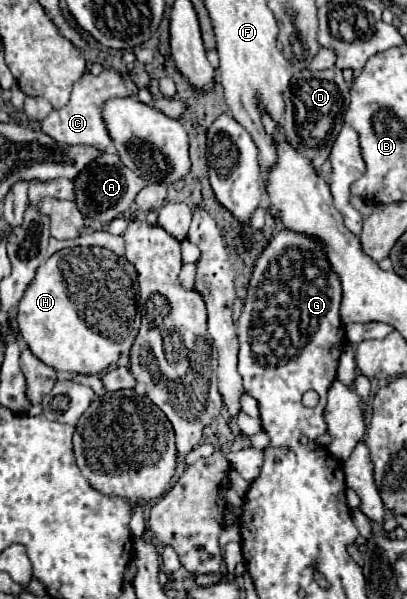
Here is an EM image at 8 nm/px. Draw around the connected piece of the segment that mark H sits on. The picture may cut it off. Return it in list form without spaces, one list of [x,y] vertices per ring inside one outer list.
[[[72,247],[72,249],[62,249],[58,253],[54,253],[52,257],[48,257],[36,271],[34,281],[28,285],[28,289],[24,291],[22,301],[18,303],[18,327],[20,333],[26,341],[26,345],[30,347],[30,351],[44,361],[46,365],[54,367],[56,371],[64,371],[64,373],[82,373],[82,375],[98,375],[102,371],[106,371],[110,365],[114,365],[122,353],[130,351],[134,337],[138,335],[138,327],[140,327],[140,301],[138,301],[138,273],[134,269],[134,265],[126,259],[126,257],[118,257],[116,253],[104,249],[104,247]]]

